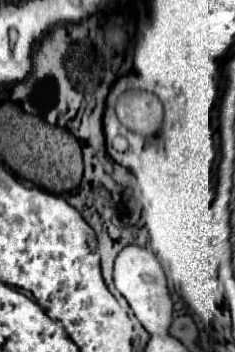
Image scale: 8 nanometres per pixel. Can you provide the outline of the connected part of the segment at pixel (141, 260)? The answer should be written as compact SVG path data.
M127 246L125 250L121 250L121 254L115 260L113 278L115 278L115 288L129 302L131 310L135 312L143 328L149 332L149 336L159 336L159 334L169 332L171 316L173 316L173 302L169 296L163 268L151 250L139 248L139 246Z

